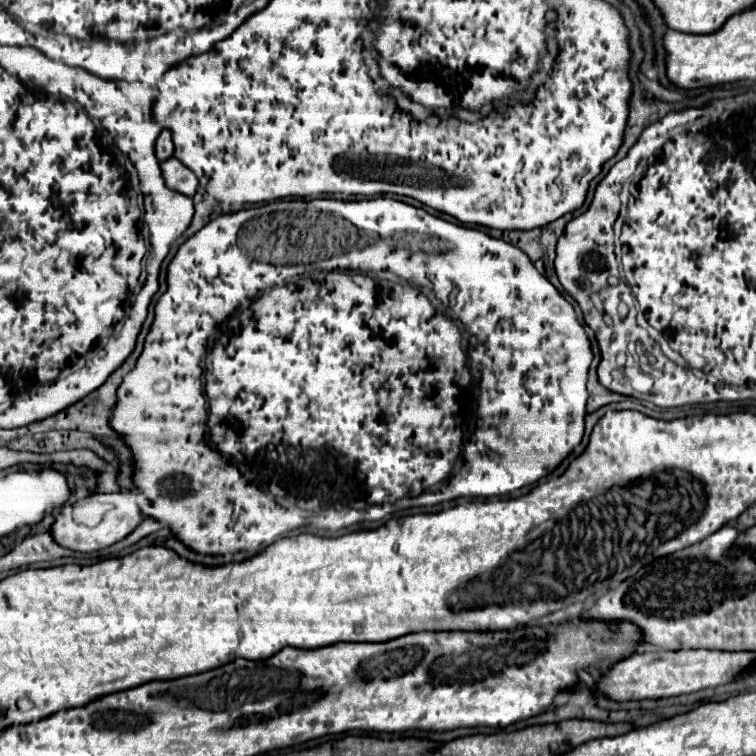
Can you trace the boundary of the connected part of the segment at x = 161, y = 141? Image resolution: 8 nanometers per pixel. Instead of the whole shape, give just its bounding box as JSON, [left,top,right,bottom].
[156,130,174,162]

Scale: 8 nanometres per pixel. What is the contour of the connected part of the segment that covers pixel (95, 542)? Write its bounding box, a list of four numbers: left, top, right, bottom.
[52,490,150,552]

